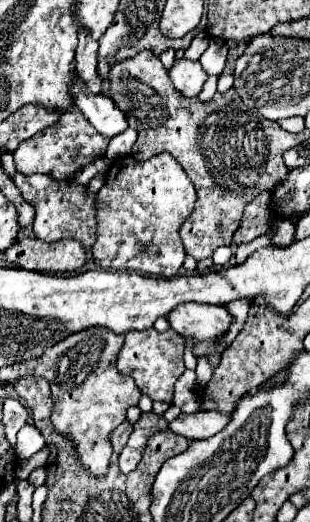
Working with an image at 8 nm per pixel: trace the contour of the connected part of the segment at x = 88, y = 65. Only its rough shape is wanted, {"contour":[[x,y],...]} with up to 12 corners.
{"contour":[[80,29],[76,73],[88,89],[100,93],[96,73],[98,43],[90,29]]}

